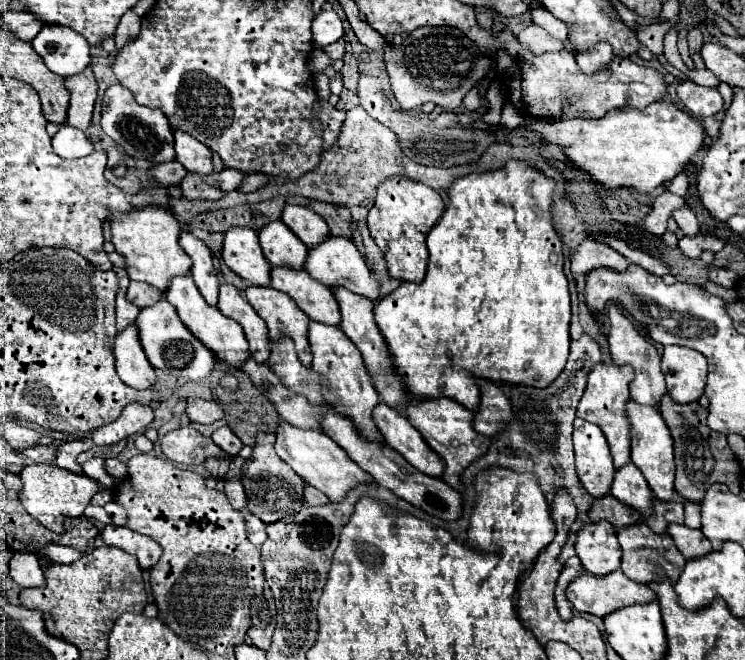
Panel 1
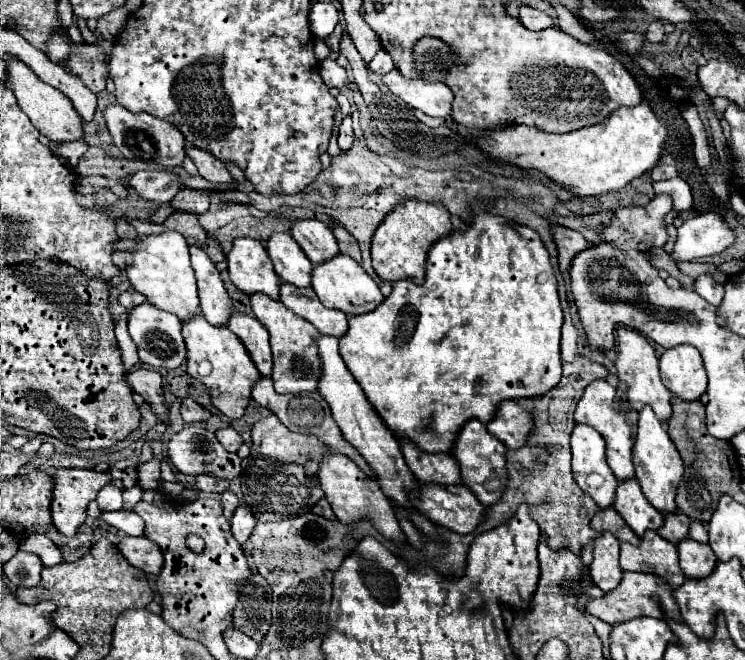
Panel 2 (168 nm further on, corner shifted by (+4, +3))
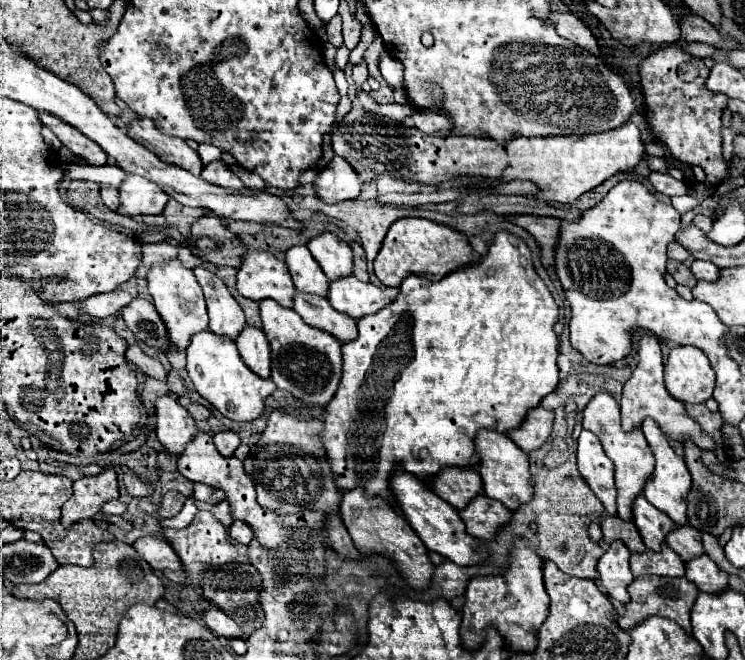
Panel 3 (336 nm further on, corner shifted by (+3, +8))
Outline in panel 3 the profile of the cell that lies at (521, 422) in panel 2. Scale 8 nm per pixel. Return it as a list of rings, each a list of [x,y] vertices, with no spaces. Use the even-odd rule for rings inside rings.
[[[533,407],[525,415],[519,427],[509,431],[509,437],[513,443],[517,443],[523,451],[533,451],[545,443],[545,439],[551,433],[553,425],[553,411],[543,407]]]

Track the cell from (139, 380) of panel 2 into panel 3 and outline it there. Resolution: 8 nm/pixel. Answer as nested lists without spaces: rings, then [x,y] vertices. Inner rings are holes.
[[[171,395],[157,397],[155,421],[157,421],[155,433],[159,441],[163,443],[167,453],[171,453],[173,459],[177,459],[177,453],[181,453],[181,449],[185,447],[185,441],[189,441],[189,437],[197,433],[195,421]]]

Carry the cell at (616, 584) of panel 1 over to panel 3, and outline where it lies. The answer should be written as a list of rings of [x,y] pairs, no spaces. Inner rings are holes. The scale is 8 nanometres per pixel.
[[[637,577],[629,587],[627,587],[631,601],[625,603],[625,613],[617,615],[617,625],[621,629],[631,629],[637,621],[649,617],[649,615],[659,615],[675,621],[681,625],[689,635],[691,635],[691,621],[689,621],[689,609],[693,607],[693,601],[697,599],[699,589],[687,581],[685,577]]]

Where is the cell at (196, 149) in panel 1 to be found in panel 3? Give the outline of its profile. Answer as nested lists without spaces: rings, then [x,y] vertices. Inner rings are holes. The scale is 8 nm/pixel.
[[[221,159],[217,161],[211,161],[209,165],[203,167],[201,171],[201,177],[213,185],[221,185],[221,187],[233,187],[233,189],[241,189],[243,183],[241,179],[229,169],[229,165]]]

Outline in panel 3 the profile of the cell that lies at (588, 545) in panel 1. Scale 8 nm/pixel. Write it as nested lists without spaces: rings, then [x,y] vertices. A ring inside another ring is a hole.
[[[613,541],[603,557],[597,563],[601,587],[615,597],[617,601],[629,601],[627,585],[633,581],[633,573],[629,569],[629,549],[623,541]]]

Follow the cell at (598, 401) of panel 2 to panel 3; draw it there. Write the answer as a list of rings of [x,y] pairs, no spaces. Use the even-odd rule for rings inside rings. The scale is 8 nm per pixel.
[[[599,391],[583,409],[583,427],[593,431],[607,457],[613,461],[615,465],[615,485],[617,485],[617,513],[621,517],[629,517],[631,519],[631,503],[633,497],[637,497],[637,493],[641,493],[643,485],[645,485],[645,477],[653,471],[653,453],[645,441],[645,435],[639,427],[635,427],[633,431],[623,431],[621,421],[619,421],[619,405],[615,401],[613,395]]]

